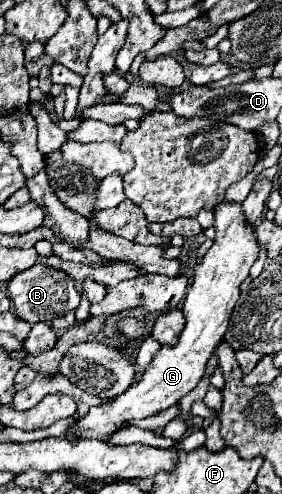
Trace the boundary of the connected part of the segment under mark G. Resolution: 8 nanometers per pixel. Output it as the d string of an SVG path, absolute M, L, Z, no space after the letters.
M221 202L215 208L215 230L217 236L213 240L213 246L195 266L195 278L183 302L185 328L179 336L179 342L173 348L161 346L159 354L155 354L151 366L145 370L139 382L131 384L113 402L105 402L105 406L91 408L87 416L77 418L77 432L67 434L67 438L75 440L85 436L85 438L105 440L129 420L147 418L161 410L167 410L197 386L199 376L203 376L205 372L207 360L211 358L217 342L227 332L227 322L239 298L239 286L249 276L249 268L253 266L259 254L255 232L245 224L241 204Z

